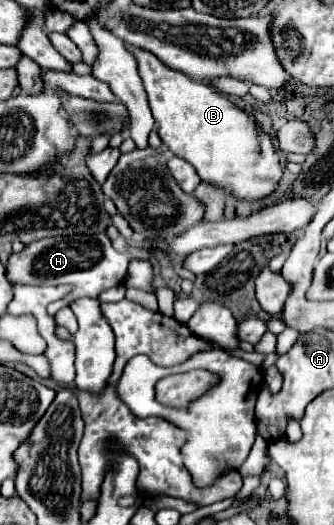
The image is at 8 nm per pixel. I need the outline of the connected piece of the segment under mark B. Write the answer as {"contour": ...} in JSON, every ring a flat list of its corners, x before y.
{"contour":[[130,45,126,47,138,59,138,71,144,81,162,143,166,143,174,155,190,161,202,181,222,189,232,189,234,195,244,199,270,195,282,177,282,163,264,131,260,145,260,129,256,127,256,121,236,107,224,93,218,93,180,71,168,69,148,51,138,51]]}

